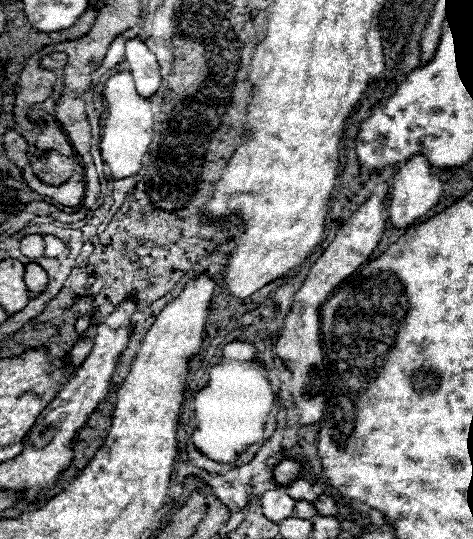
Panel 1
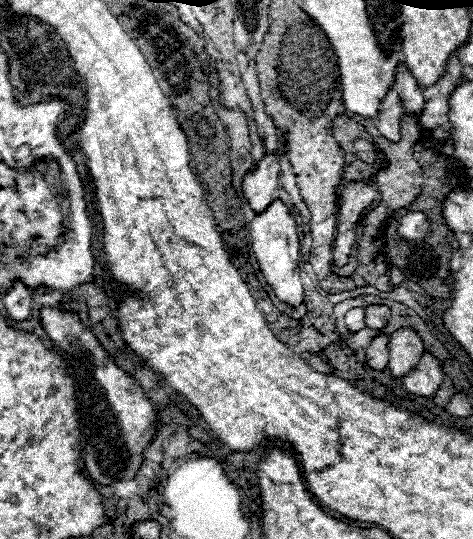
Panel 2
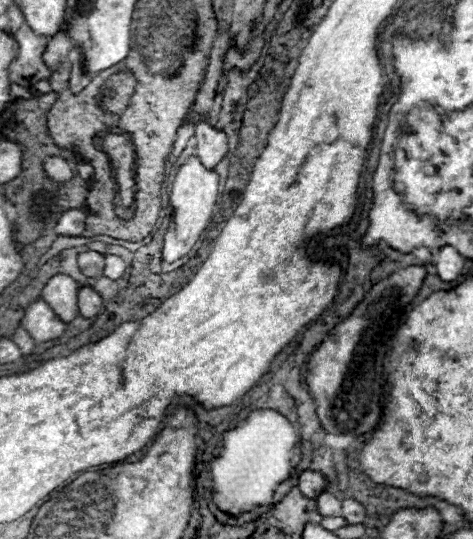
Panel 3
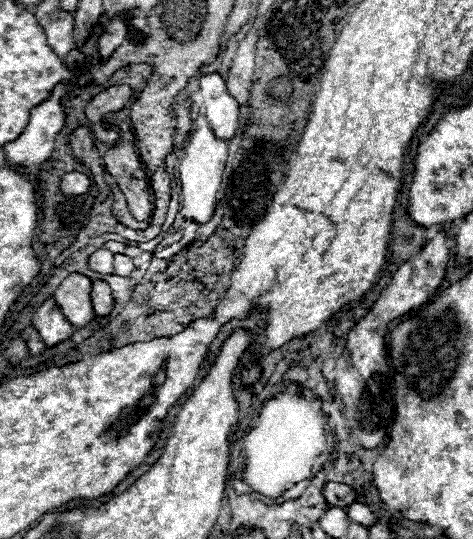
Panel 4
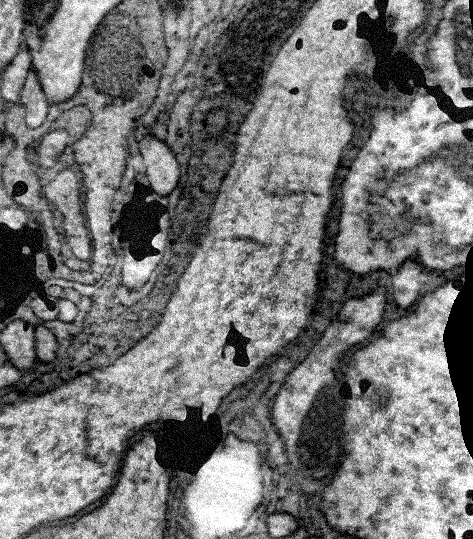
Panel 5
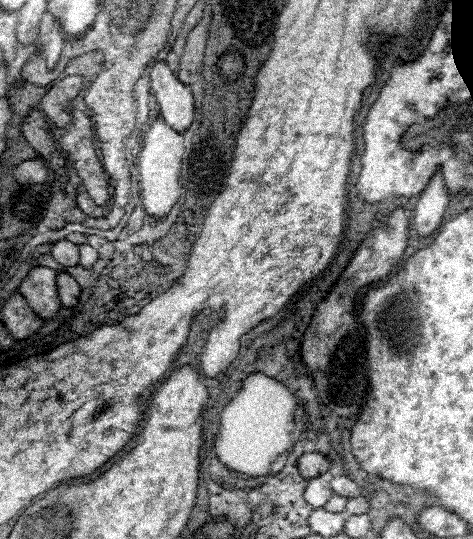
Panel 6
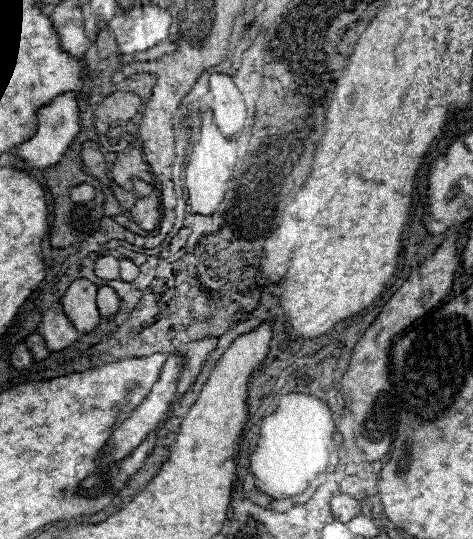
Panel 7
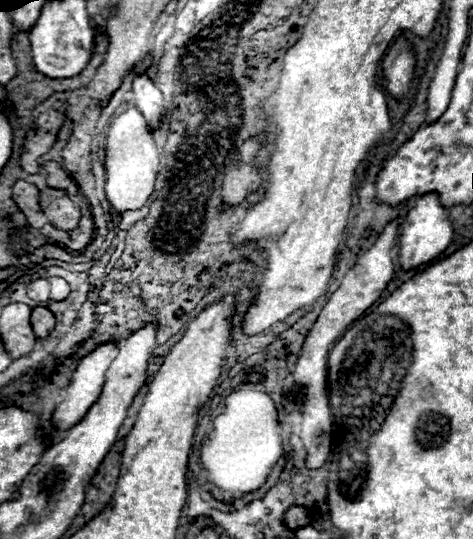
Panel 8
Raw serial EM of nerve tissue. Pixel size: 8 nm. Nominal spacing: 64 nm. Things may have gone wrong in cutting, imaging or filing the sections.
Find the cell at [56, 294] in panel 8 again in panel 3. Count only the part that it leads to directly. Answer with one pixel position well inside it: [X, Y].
[115, 267]

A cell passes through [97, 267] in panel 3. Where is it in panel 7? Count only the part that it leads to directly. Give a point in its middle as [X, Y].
[107, 267]

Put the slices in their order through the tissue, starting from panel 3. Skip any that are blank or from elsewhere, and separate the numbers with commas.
3, 2, 5, 6, 4, 7, 1, 8

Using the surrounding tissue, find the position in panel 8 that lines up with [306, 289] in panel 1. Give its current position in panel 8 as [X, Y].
[314, 336]

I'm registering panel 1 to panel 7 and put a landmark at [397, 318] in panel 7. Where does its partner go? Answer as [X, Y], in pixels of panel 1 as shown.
[326, 281]

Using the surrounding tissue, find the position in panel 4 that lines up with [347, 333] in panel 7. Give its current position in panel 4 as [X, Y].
[340, 319]

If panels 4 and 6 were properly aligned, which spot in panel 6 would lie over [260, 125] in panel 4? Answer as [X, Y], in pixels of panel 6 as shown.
[212, 102]

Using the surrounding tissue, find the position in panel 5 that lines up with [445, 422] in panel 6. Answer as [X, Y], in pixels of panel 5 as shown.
[416, 486]

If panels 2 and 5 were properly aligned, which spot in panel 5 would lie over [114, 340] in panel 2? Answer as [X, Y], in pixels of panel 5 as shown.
[310, 334]

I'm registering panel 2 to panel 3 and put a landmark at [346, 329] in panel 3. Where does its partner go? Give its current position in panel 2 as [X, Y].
[118, 379]

